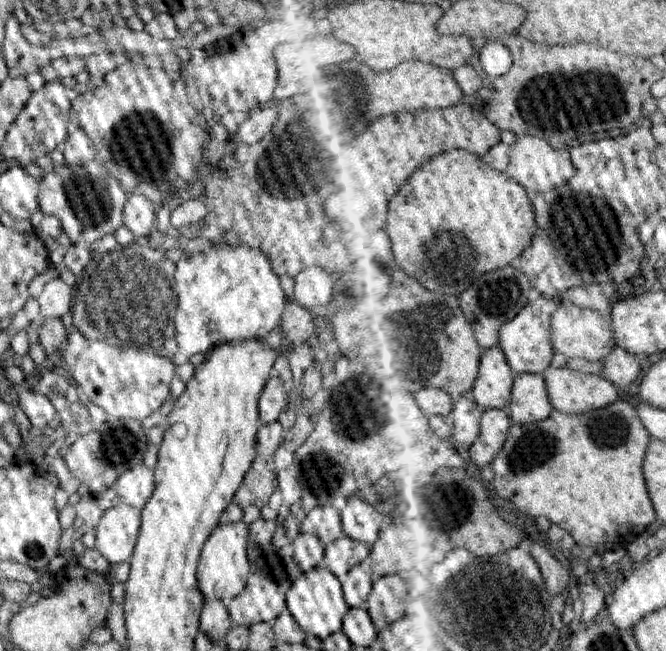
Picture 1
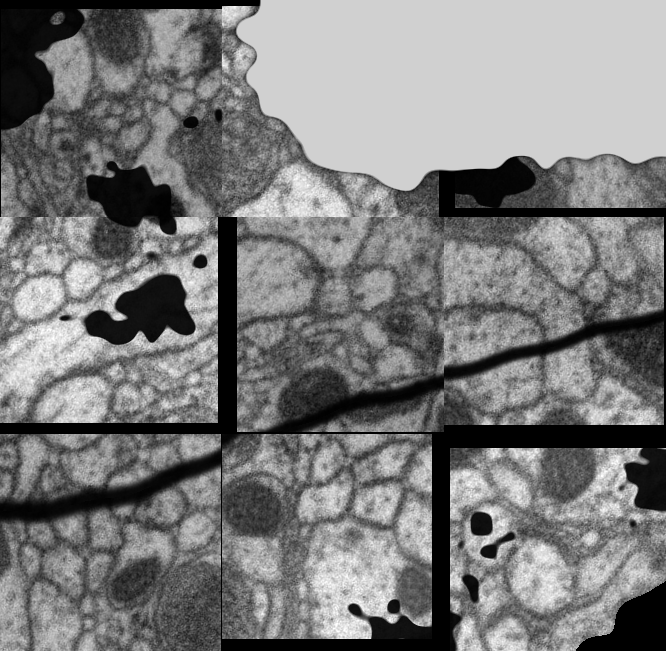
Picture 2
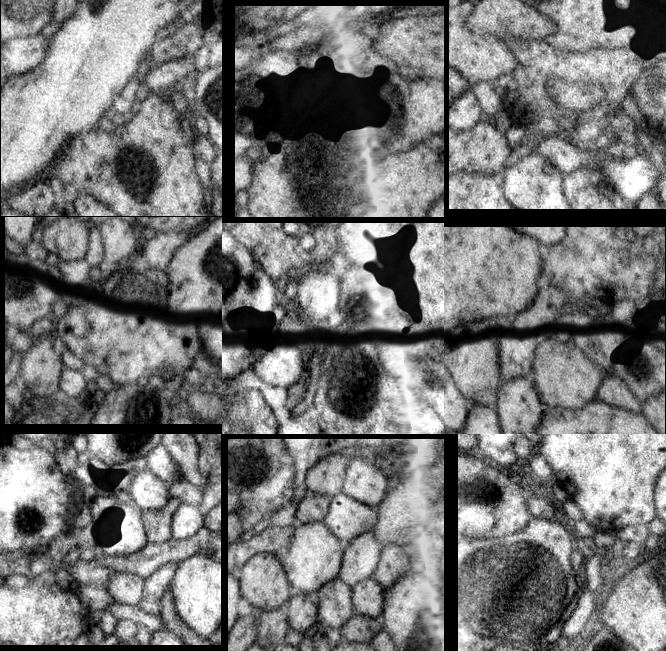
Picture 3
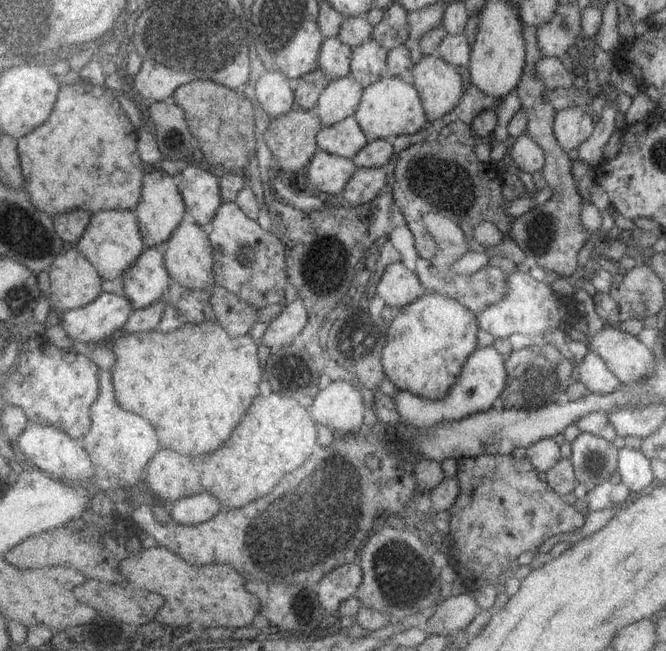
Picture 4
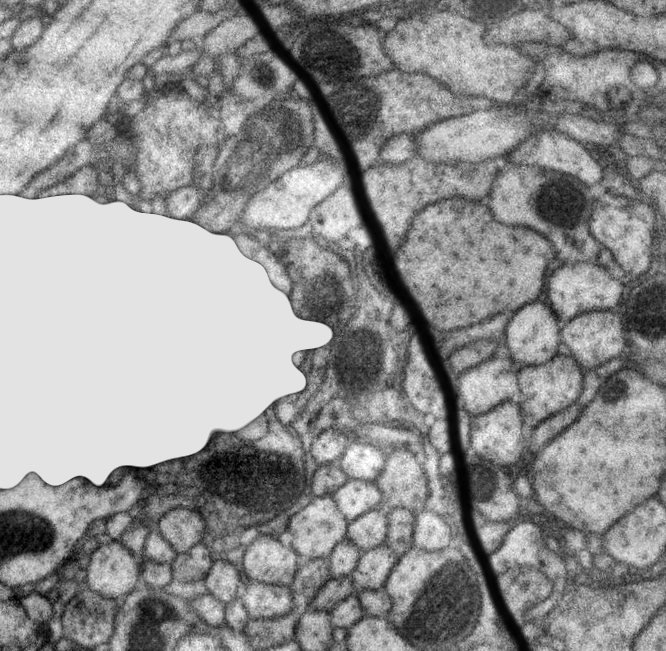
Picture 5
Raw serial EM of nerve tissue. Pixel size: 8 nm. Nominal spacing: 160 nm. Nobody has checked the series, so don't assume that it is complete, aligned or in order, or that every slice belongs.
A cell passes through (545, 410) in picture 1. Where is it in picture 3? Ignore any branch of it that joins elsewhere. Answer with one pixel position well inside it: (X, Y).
(520, 409)

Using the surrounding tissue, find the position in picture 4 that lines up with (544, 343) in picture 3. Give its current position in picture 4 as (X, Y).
(126, 271)

